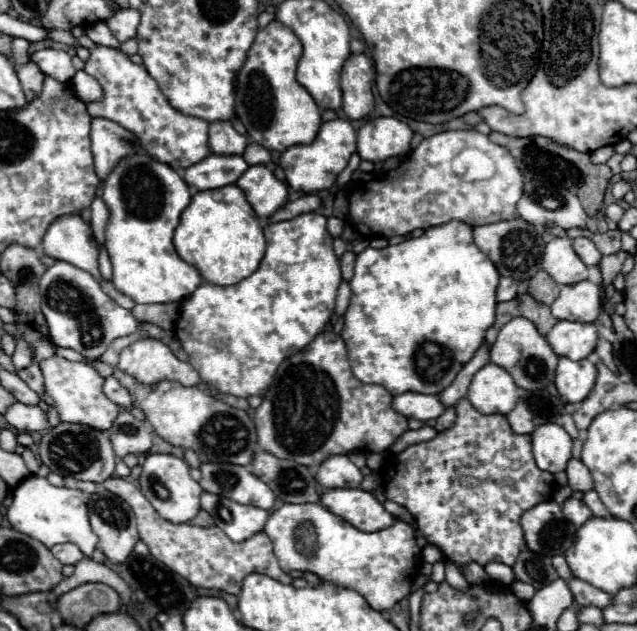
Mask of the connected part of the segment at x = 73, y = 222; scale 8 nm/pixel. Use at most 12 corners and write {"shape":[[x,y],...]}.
{"shape":[[80,214],[50,224],[42,250],[98,272],[98,244]]}

